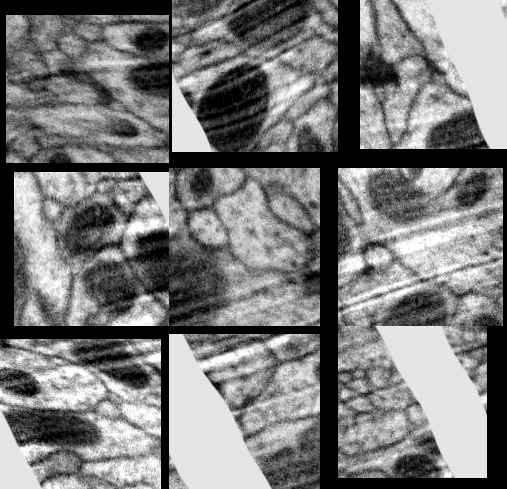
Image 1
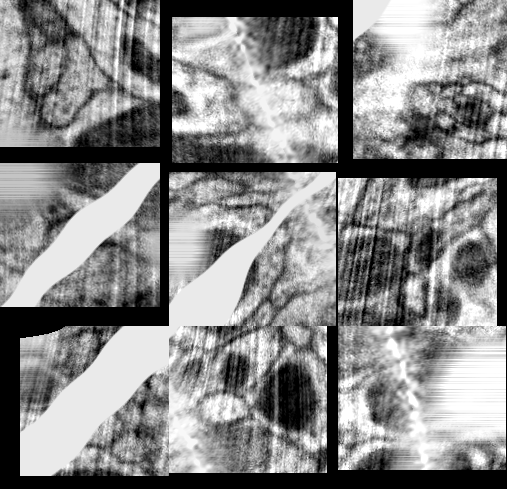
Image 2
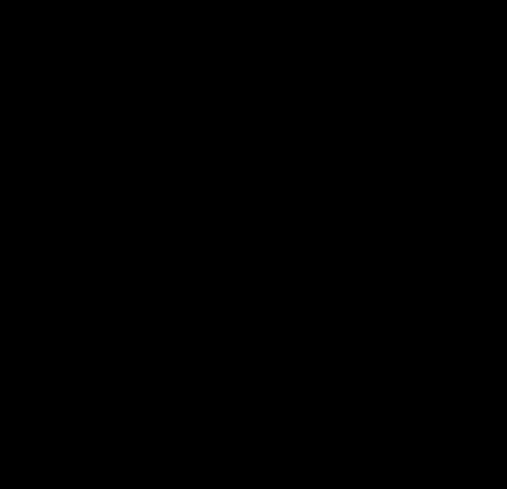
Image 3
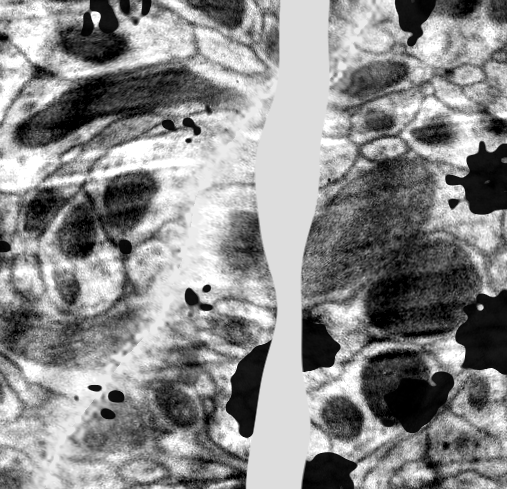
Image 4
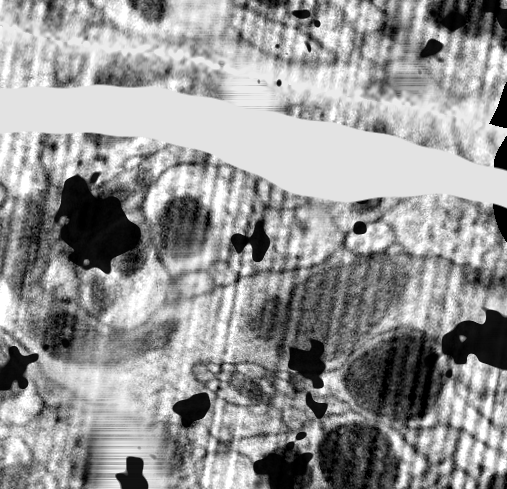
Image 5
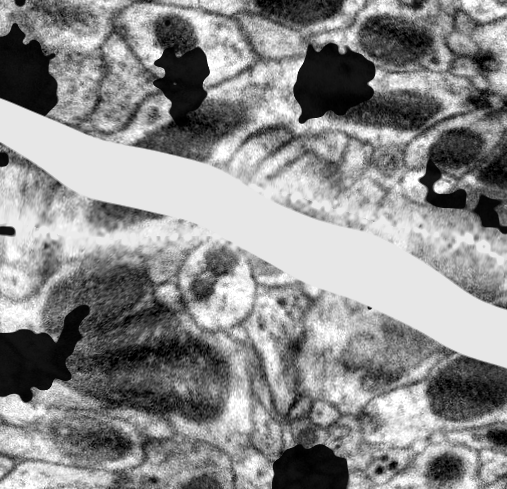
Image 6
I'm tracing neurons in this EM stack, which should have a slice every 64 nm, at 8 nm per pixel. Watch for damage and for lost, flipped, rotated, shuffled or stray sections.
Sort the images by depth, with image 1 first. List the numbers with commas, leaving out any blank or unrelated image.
1, 5, 4, 2, 6

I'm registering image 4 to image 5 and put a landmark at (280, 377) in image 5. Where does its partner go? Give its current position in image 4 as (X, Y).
(267, 313)

